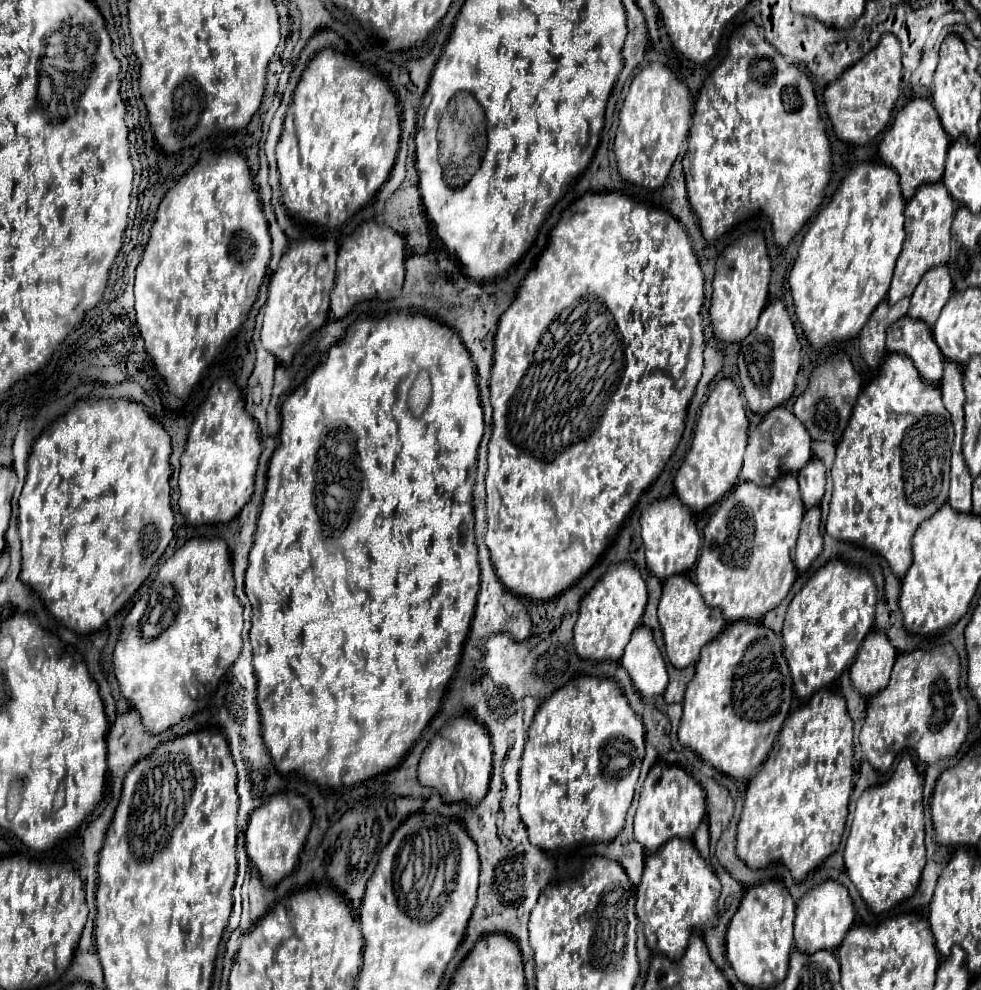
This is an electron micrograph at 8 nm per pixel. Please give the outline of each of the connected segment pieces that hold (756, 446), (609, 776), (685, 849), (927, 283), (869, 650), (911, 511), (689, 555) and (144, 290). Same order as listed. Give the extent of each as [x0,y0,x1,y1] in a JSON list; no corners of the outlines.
[[739,407,811,485],[519,675,643,851],[635,839,721,959],[907,267,953,327],[849,629,897,697],[827,353,953,577],[641,495,701,581],[135,149,269,397]]

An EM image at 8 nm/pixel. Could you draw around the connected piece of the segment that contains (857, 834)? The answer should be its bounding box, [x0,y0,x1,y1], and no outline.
[843,755,927,913]

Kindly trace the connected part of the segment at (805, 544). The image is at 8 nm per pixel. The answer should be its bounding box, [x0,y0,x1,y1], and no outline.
[795,507,823,571]

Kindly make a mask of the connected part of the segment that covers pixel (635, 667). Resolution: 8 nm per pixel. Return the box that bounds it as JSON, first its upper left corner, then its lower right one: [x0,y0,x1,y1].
[621,625,667,697]

